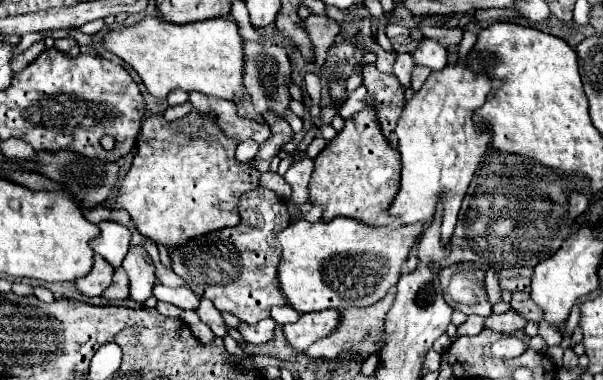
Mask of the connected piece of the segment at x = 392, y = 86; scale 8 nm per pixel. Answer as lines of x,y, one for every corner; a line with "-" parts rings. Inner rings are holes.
374,64
364,66
362,74
364,74
364,86
368,94
374,96
374,110
376,110
382,134
388,140
388,144
396,148
394,128
404,108
404,90
396,80
396,76
378,72

